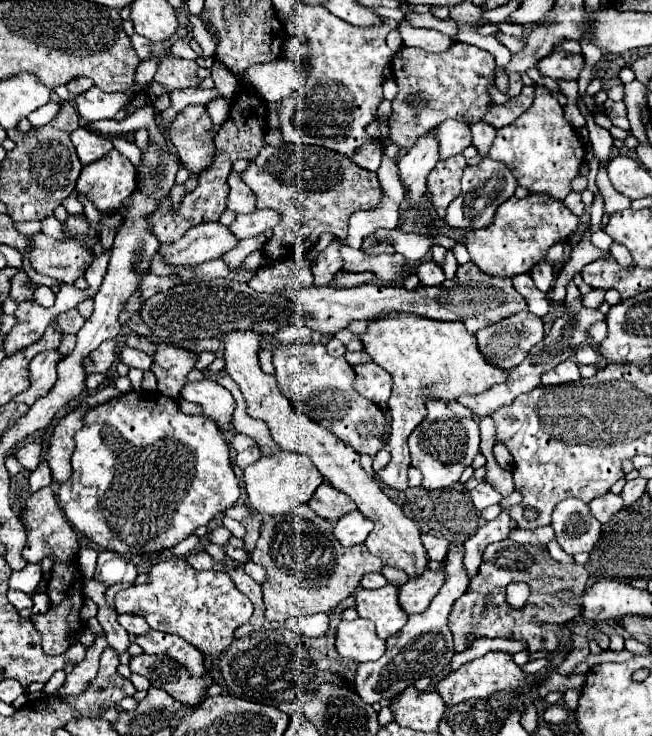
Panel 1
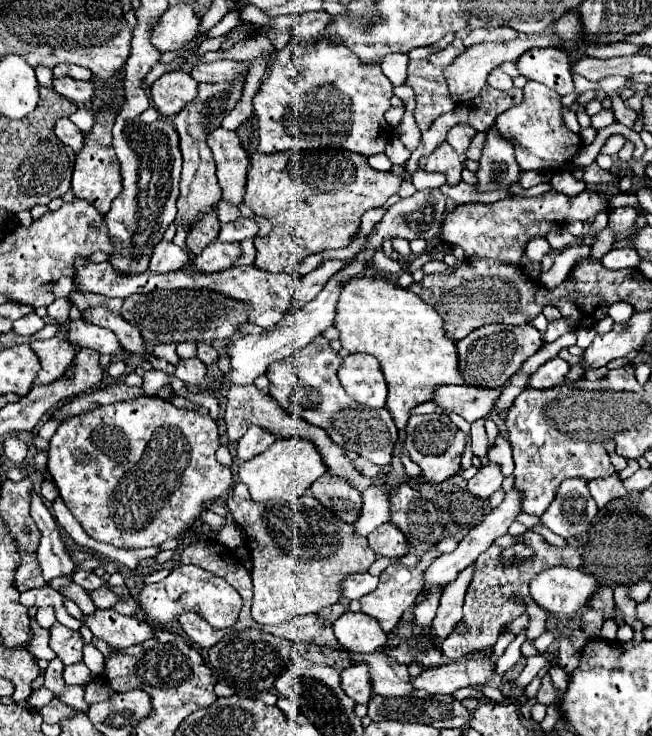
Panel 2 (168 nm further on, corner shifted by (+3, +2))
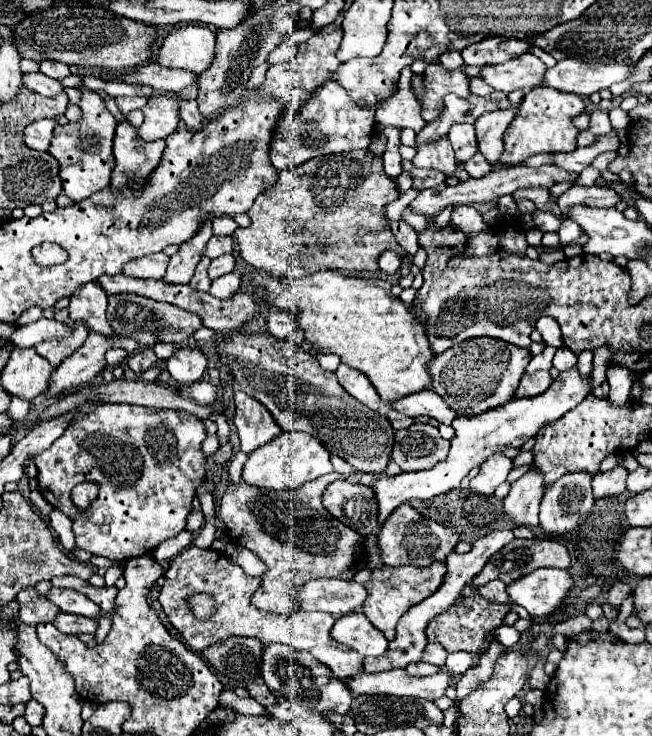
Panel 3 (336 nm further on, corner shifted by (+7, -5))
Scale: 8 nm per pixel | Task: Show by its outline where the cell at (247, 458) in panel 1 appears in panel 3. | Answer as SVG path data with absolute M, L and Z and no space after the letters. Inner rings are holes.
M236 391L234 403L236 403L234 425L238 429L242 451L252 453L260 445L272 441L272 437L276 437L282 431L280 425L276 425L274 417L268 413L268 409L264 409L262 403L248 397L246 393Z

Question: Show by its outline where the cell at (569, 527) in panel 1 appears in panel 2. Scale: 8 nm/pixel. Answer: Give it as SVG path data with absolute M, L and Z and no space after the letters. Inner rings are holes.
M570 478L560 484L554 502L542 516L542 524L562 538L574 538L590 528L596 514L598 508L588 494L586 482L582 478Z

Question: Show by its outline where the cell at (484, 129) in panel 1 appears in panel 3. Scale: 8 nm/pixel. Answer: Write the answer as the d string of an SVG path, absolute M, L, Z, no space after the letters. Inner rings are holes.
M476 153L472 159L468 159L464 163L464 169L466 169L466 173L470 177L484 177L484 175L488 175L492 171L492 165L480 153Z

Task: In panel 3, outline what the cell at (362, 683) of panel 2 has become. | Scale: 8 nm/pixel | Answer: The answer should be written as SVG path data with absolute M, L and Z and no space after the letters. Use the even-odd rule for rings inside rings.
M334 679L330 681L328 685L324 685L320 691L318 691L318 701L312 699L308 701L316 711L330 711L330 713L338 713L338 715L344 715L348 709L350 709L350 703L352 703L352 695L348 693L348 687L340 681L340 679Z

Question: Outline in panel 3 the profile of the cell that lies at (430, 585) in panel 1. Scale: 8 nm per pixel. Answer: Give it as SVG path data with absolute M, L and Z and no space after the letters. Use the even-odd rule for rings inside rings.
M534 467L512 483L510 493L504 499L504 509L518 525L538 525L538 507L544 497L544 479Z

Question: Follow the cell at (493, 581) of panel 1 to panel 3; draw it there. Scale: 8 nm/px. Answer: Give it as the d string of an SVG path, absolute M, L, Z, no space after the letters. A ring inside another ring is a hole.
M534 537L534 539L514 539L510 545L506 545L504 549L500 549L498 553L494 553L488 561L488 565L484 565L484 569L474 577L472 585L474 587L480 587L488 581L494 581L494 579L500 579L504 581L506 585L510 581L516 581L518 577L524 577L528 573L532 573L534 569L538 567L558 567L558 569L568 569L570 567L570 555L568 555L568 549L554 541L554 539L540 539L540 537Z

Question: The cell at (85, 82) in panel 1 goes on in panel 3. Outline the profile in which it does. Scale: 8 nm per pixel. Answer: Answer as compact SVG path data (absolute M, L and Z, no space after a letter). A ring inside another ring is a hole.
M42 61L40 71L48 77L54 77L54 79L62 79L62 77L70 75L70 67L66 63L60 63L60 61Z

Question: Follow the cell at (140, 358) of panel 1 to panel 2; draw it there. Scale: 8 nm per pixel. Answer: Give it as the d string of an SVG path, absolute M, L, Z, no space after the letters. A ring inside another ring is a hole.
M70 320L68 340L80 344L82 348L92 348L100 354L124 356L122 344L116 340L116 336L110 330L104 330L94 324L86 324L82 320Z

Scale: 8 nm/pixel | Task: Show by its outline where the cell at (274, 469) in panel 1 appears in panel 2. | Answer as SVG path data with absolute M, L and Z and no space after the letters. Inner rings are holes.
M306 438L276 440L262 454L246 460L238 470L238 476L248 486L254 502L300 498L312 486L312 482L318 480L322 474L326 474L326 466L320 454L312 448L312 442L308 442Z

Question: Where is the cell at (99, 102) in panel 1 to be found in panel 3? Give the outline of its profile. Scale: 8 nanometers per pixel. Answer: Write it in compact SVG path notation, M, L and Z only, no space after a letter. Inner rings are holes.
M40 71L24 73L24 87L28 87L30 91L34 91L42 97L56 97L56 93L64 91L64 87L60 85L58 79L44 77L44 73L40 73Z

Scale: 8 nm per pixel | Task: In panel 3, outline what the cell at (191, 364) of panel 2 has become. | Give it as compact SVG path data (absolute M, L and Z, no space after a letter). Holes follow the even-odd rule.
M180 347L172 357L166 359L166 367L174 381L178 381L180 385L192 385L204 375L208 359L200 349Z

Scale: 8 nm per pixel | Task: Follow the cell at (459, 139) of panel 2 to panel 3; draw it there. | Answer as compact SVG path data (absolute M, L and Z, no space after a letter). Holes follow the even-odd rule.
M468 123L452 125L452 129L448 133L448 139L450 139L452 147L454 147L456 159L460 159L460 161L468 161L478 151L478 141L476 141L476 133L474 133L474 125L468 125Z

